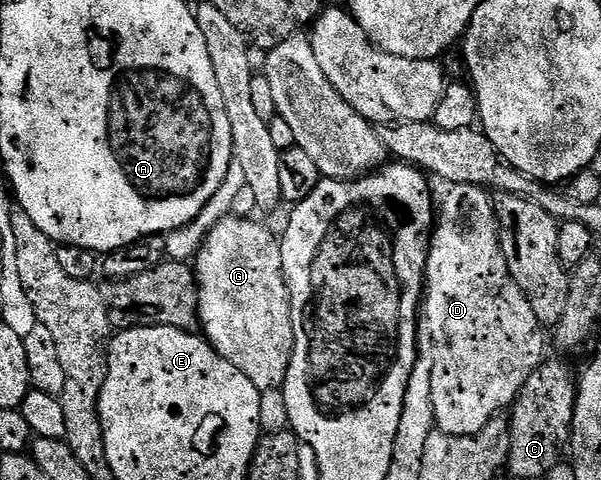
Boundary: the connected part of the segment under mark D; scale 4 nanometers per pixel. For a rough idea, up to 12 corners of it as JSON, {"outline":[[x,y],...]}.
{"outline":[[455,184],[426,256],[437,431],[475,436],[544,363],[491,193]]}

